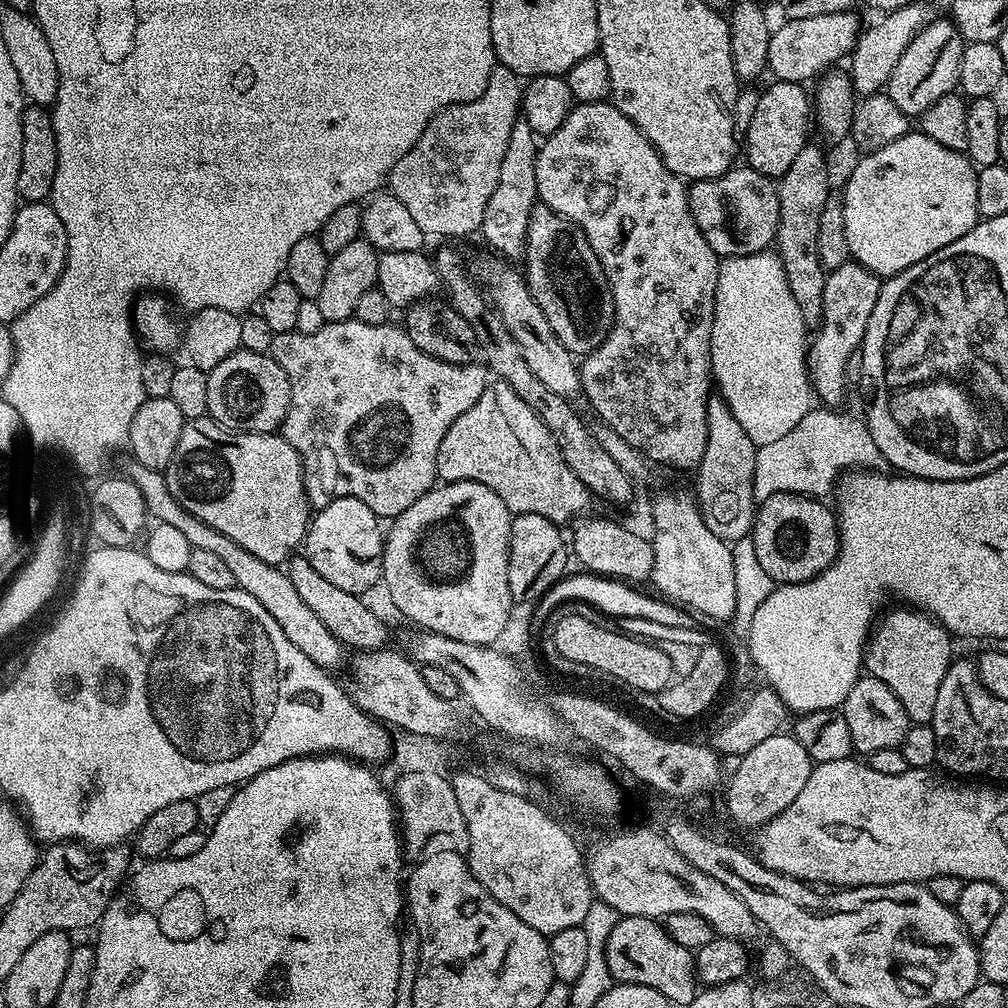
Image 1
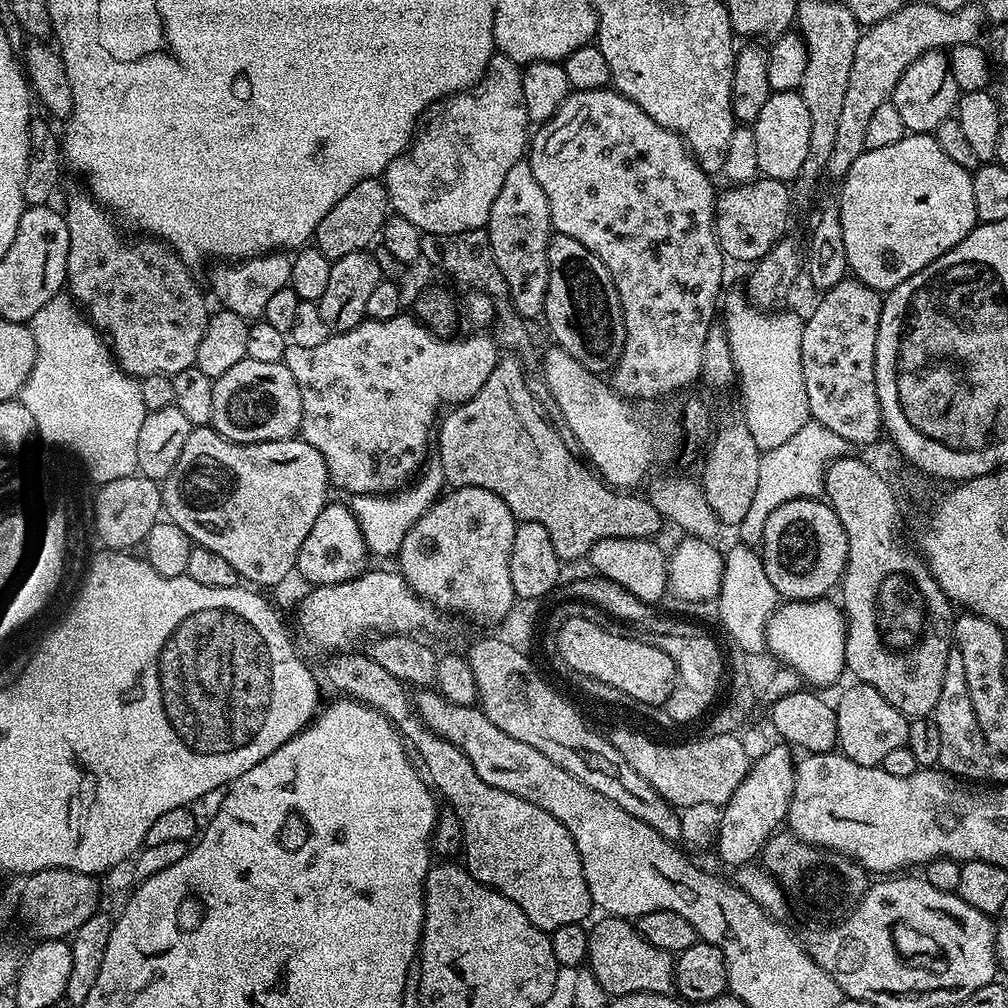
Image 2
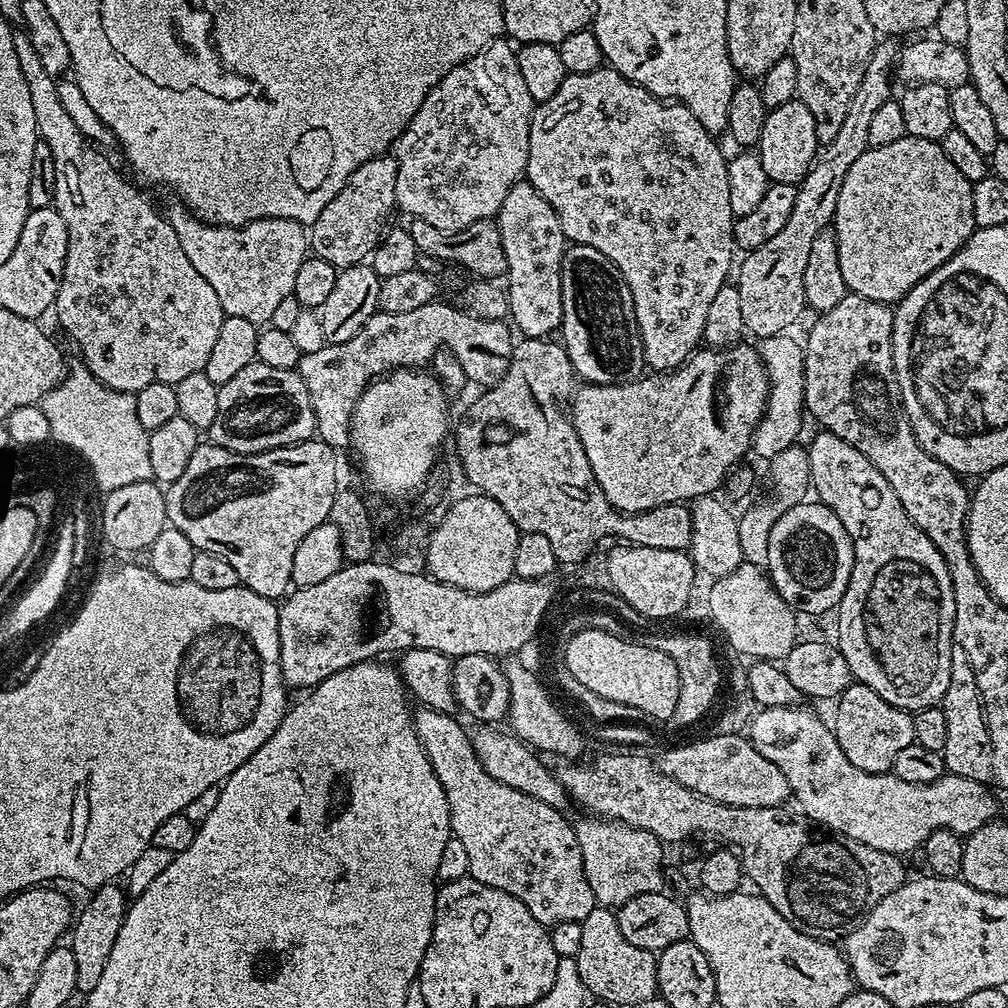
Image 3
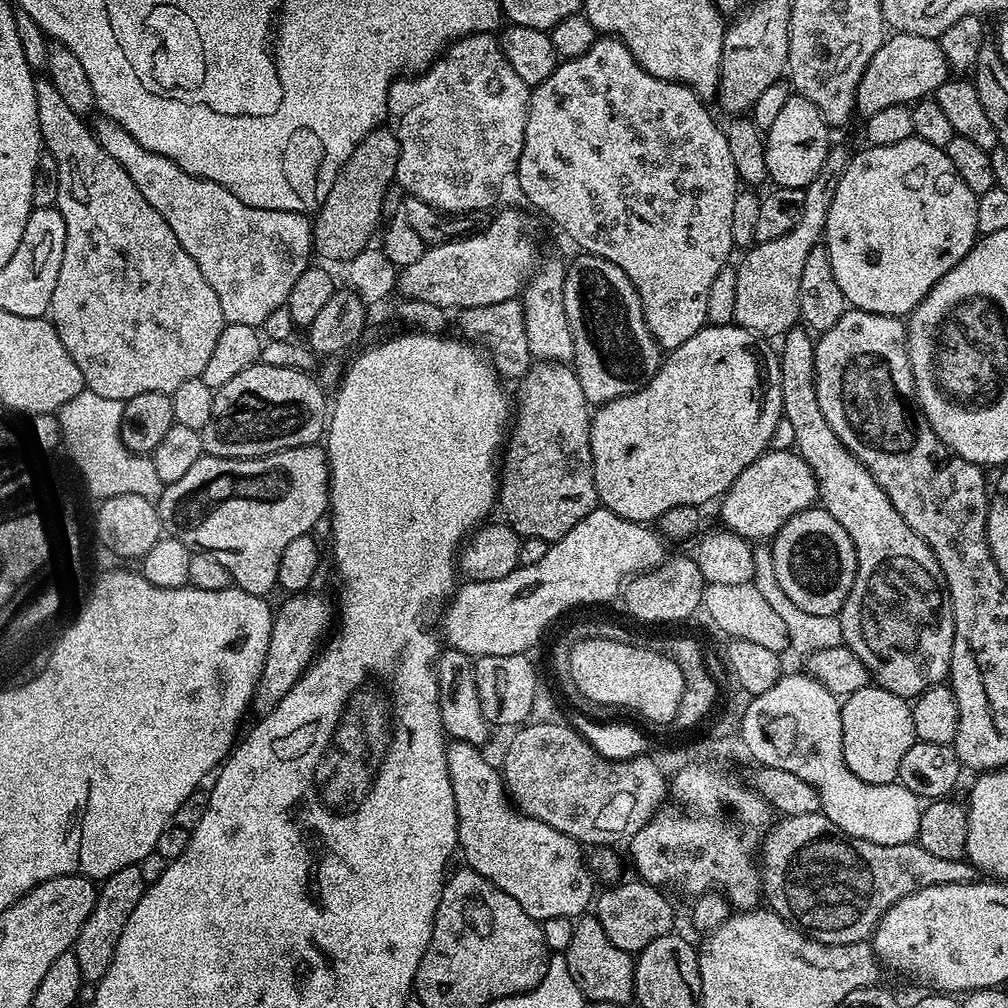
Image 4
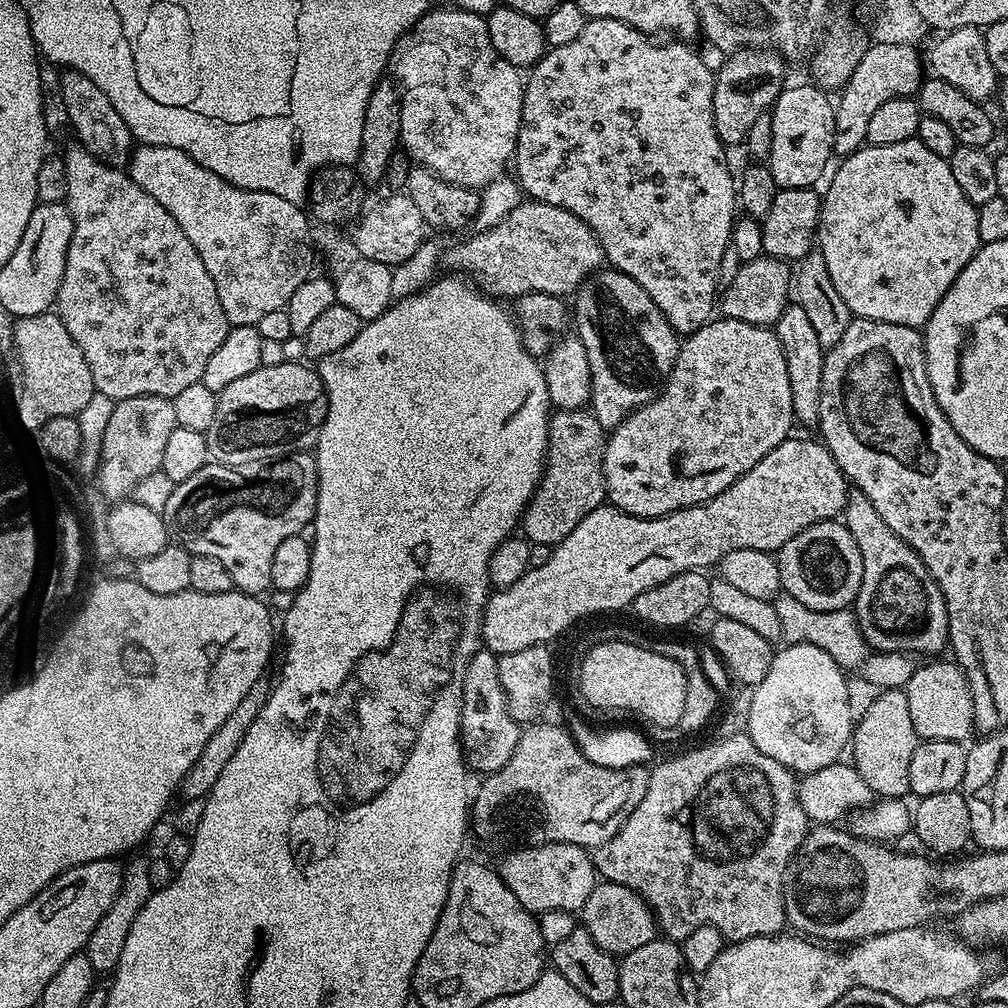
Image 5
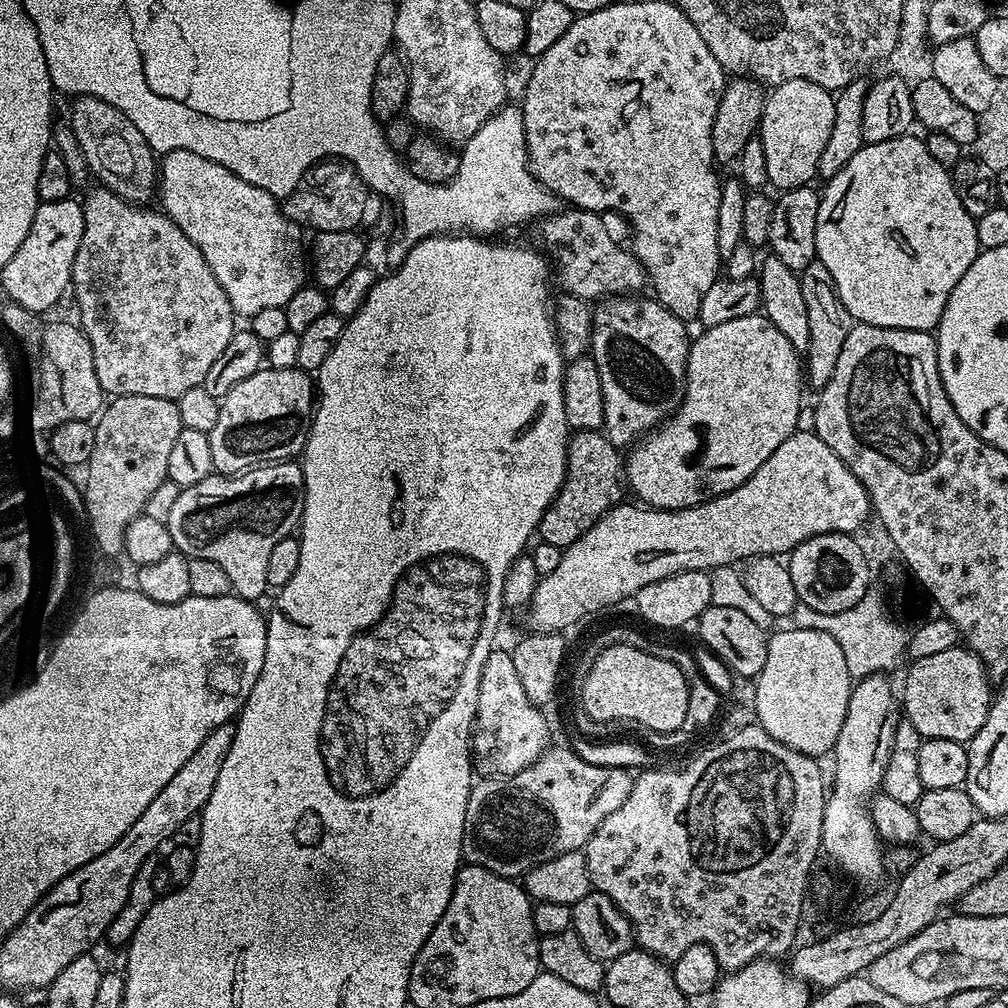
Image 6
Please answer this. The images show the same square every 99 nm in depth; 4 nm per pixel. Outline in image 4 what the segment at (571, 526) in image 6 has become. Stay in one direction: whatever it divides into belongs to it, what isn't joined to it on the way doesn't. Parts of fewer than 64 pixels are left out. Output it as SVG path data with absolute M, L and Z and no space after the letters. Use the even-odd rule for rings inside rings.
M540 362L529 368L520 388L520 404L518 400L518 413L514 418L514 427L510 432L510 439L506 444L506 453L502 458L502 467L498 472L498 508L504 511L503 519L509 528L513 528L521 538L534 537L555 542L563 538L575 524L582 522L597 507L598 497L594 470L592 469L592 451L590 450L590 426L592 425L592 412L586 394L582 394L582 382L577 378L575 371L564 362Z

